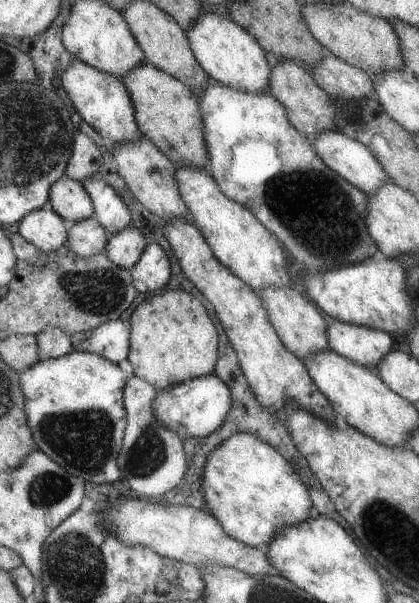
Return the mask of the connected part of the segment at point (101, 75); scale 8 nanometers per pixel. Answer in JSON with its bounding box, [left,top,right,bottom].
[59,57,142,145]

